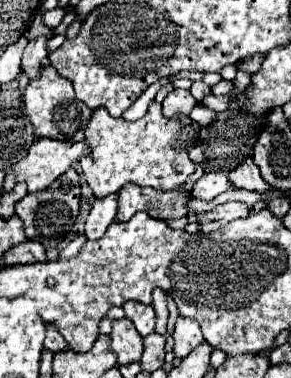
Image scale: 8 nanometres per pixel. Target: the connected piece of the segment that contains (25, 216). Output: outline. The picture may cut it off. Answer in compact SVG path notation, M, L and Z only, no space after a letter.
M68 169L64 175L60 175L52 187L42 189L40 193L28 193L24 199L16 203L16 215L24 221L26 237L40 241L46 247L56 247L66 233L70 233L70 227L74 225L74 219L78 215L78 203L80 203L80 185L78 175L74 169Z

